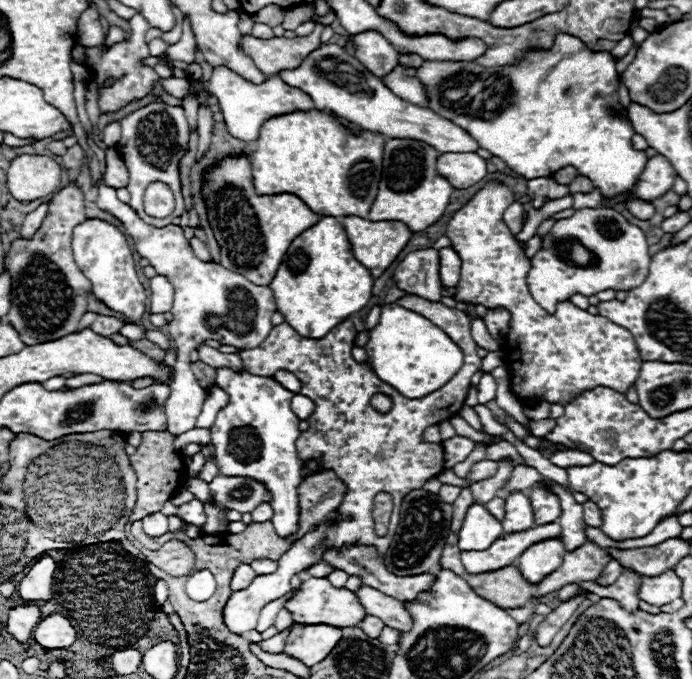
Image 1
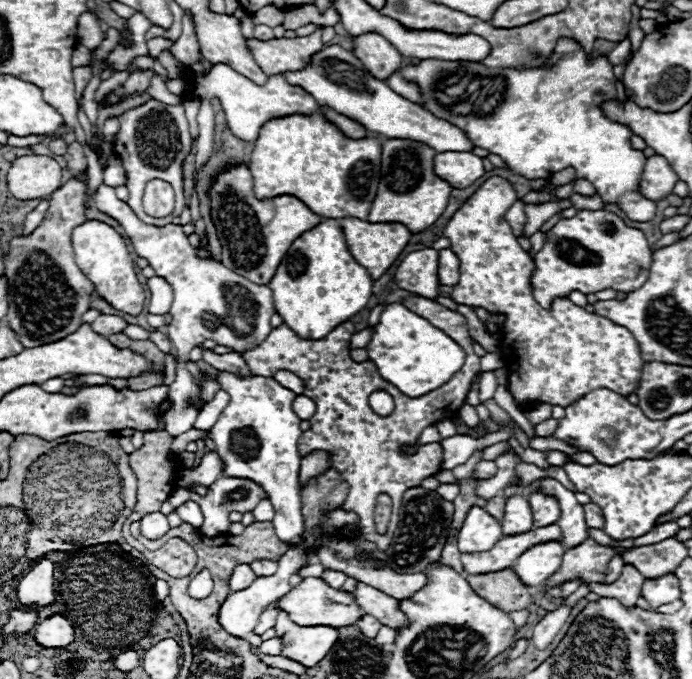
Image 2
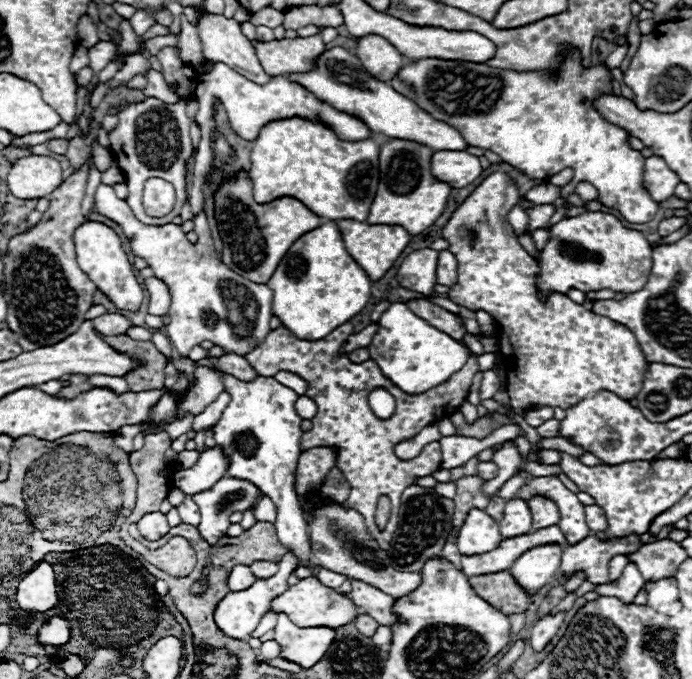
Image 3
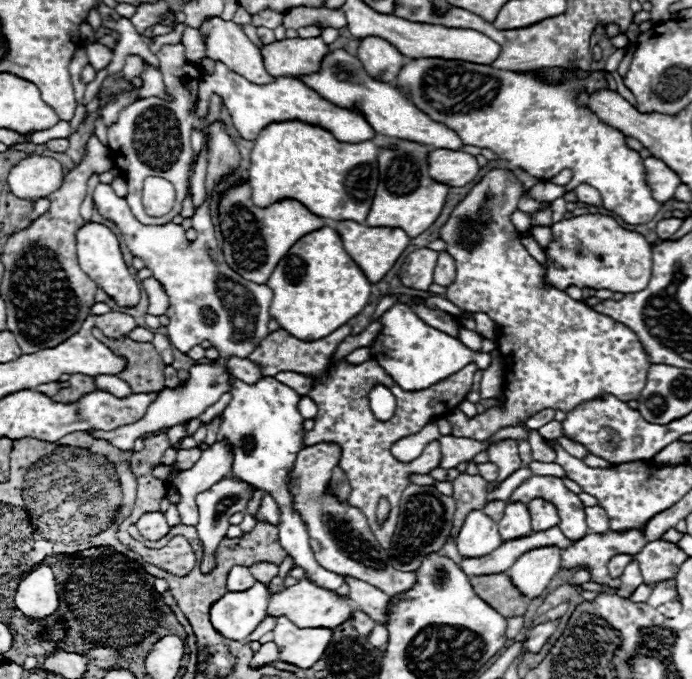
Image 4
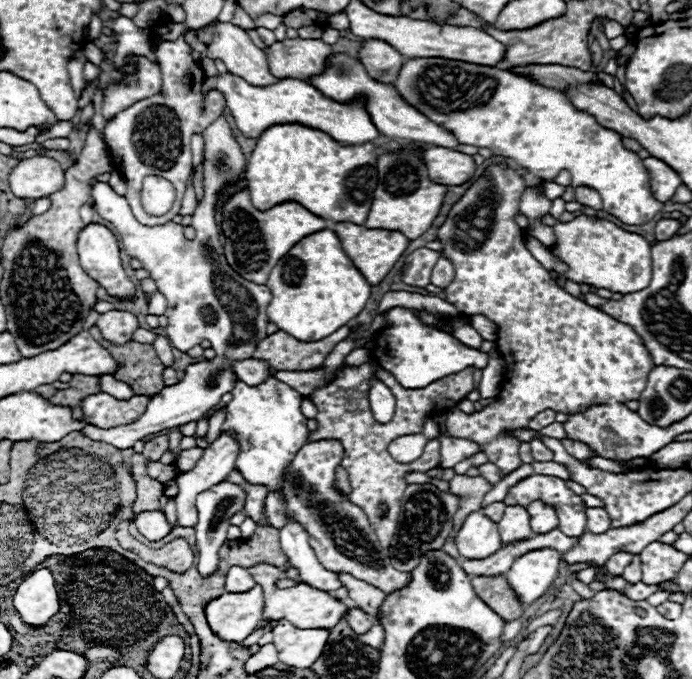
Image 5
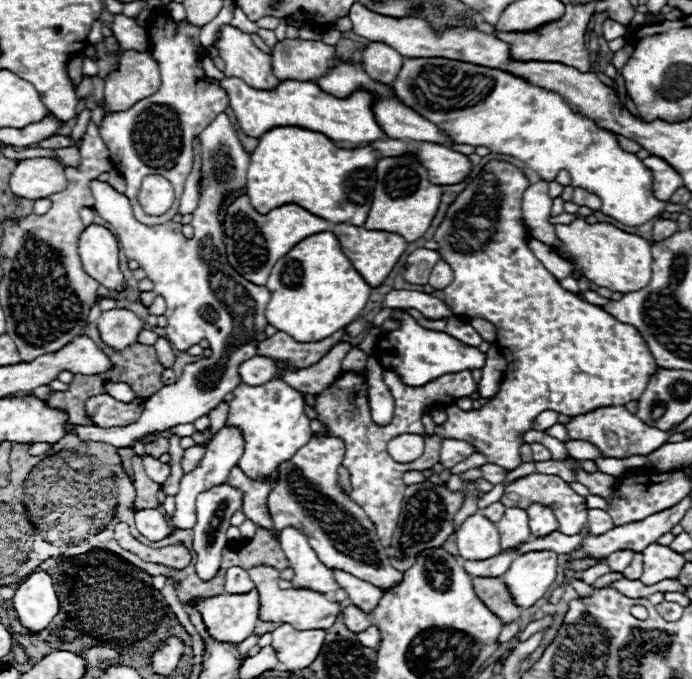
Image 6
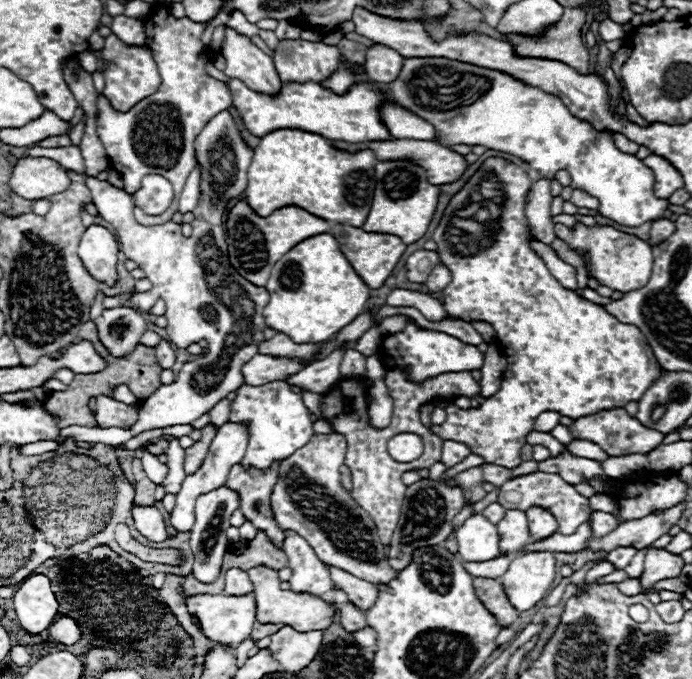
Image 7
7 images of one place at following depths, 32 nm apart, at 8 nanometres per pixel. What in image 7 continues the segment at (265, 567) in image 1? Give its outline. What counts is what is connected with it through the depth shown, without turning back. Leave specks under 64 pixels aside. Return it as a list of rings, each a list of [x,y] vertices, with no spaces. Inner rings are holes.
[[[250,568],[248,570],[250,582],[254,584],[254,598],[256,598],[256,620],[260,624],[286,624],[298,632],[312,632],[324,630],[330,626],[334,608],[318,596],[308,594],[294,594],[292,590],[280,590],[278,572],[272,568]]]

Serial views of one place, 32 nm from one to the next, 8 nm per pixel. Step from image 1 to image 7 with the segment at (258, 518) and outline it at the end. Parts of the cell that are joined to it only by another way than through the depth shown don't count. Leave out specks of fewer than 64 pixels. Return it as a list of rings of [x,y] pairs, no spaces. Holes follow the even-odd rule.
[[[314,434],[314,438],[298,448],[280,464],[278,482],[270,496],[274,518],[284,530],[294,530],[316,552],[316,556],[372,584],[390,582],[396,570],[384,562],[384,546],[378,538],[376,524],[362,510],[340,482],[340,466],[344,464],[348,442],[342,434]]]

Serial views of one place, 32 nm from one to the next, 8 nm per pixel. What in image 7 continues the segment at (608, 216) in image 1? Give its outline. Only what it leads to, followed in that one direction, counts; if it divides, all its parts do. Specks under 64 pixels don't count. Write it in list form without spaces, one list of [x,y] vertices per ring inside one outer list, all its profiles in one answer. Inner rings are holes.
[[[554,224],[554,234],[568,242],[570,248],[576,252],[588,250],[590,254],[590,274],[604,286],[610,286],[618,292],[630,292],[646,286],[652,274],[652,246],[636,236],[618,232],[610,226],[592,226],[586,228],[584,224],[576,224],[574,230],[568,230],[564,224]]]

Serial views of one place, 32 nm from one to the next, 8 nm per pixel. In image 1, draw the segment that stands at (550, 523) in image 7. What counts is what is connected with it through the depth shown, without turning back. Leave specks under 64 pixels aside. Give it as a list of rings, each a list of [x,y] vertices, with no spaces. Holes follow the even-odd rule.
[[[536,486],[532,492],[528,492],[530,504],[534,508],[534,524],[542,526],[542,524],[550,524],[560,516],[560,502],[554,494],[550,494],[548,490],[542,490],[542,486]]]

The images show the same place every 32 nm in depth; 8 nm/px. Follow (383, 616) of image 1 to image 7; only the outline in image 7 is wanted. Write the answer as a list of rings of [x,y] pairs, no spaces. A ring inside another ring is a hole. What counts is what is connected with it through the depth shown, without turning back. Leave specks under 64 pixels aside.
[[[326,564],[326,568],[330,572],[334,588],[346,592],[354,606],[358,606],[360,610],[368,610],[376,602],[376,586],[374,584],[370,584],[366,580],[360,580],[354,574],[350,574],[346,570],[340,570],[336,566]]]

